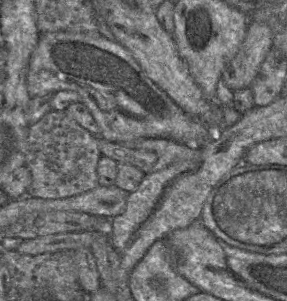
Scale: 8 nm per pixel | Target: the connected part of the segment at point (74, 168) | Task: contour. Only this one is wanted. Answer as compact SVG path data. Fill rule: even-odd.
M50 110L38 122L28 126L25 164L31 173L26 195L41 199L59 199L87 192L97 186L100 157L95 137L65 112Z

